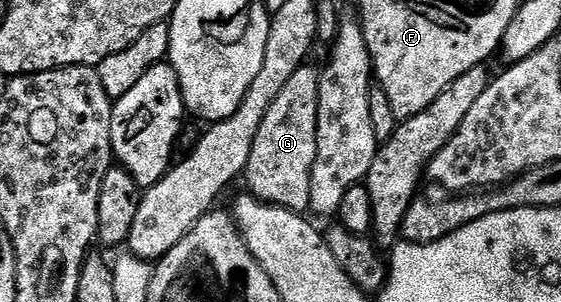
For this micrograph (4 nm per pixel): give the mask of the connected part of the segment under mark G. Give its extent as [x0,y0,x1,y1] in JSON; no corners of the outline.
[244,63,320,214]

